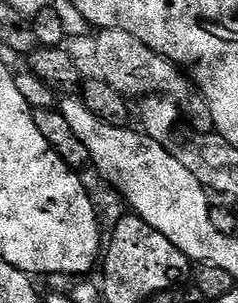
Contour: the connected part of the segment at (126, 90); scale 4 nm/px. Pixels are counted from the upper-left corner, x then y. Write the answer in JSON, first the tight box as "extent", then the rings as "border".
{"extent":[94,28,214,132],"border":[[[103,28],[94,40],[94,60],[98,63],[97,75],[108,82],[121,96],[141,98],[155,94],[169,94],[180,98],[180,107],[191,128],[197,132],[214,131],[212,114],[202,93],[188,86],[177,64],[166,60],[156,50],[144,46],[140,38],[128,34],[122,28]]]}

